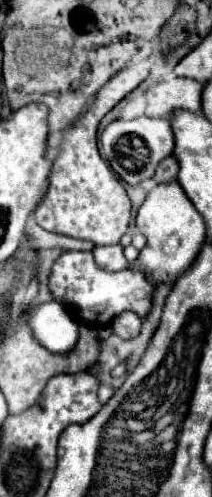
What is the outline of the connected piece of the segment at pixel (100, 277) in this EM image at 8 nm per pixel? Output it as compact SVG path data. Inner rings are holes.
M67 251L55 261L49 277L49 289L53 291L55 299L65 307L77 311L79 321L89 327L101 329L111 325L113 317L131 309L139 317L145 317L151 307L151 293L153 285L135 271L103 271L95 265L90 251Z

